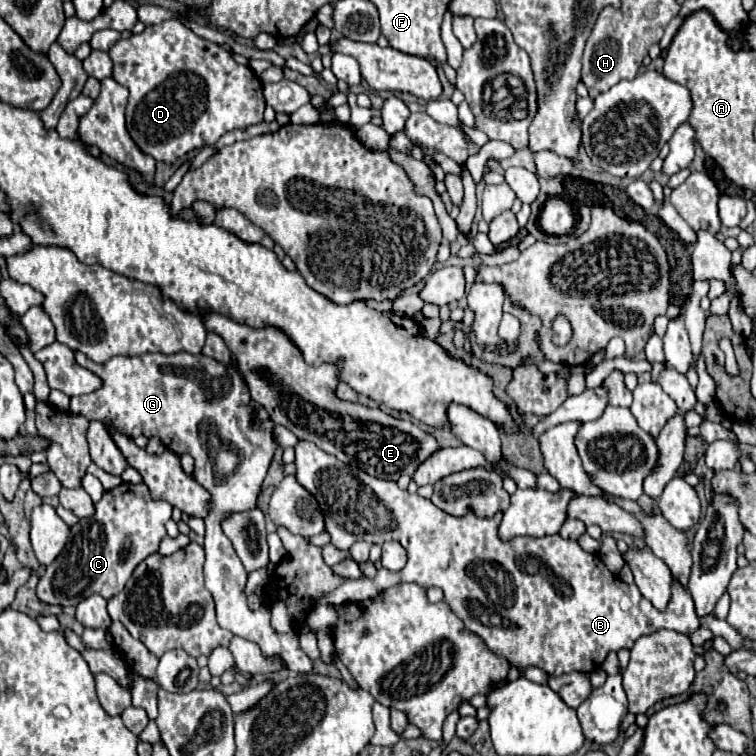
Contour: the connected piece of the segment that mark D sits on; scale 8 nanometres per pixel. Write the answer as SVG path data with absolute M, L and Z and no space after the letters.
M177 18L147 26L141 34L133 34L127 40L115 42L109 50L109 56L115 66L113 78L129 90L129 102L125 112L127 130L135 144L155 160L171 164L173 160L191 150L217 142L217 138L229 130L247 128L263 120L265 98L263 84L257 74L249 66L237 64L223 46L217 46L197 36Z

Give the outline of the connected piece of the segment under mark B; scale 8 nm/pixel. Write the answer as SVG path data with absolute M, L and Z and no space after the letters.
M357 472L357 478L367 484L373 494L391 508L395 530L385 530L389 536L397 532L395 538L403 544L409 554L407 566L399 572L390 572L385 568L377 571L373 580L347 580L331 594L323 596L319 604L349 604L373 598L375 592L385 590L397 582L417 582L423 588L439 586L445 594L445 602L451 610L465 622L465 626L483 638L495 654L515 654L515 668L525 670L529 666L537 666L545 670L549 676L561 676L567 672L591 672L601 666L609 652L619 652L621 648L631 648L635 640L643 634L651 634L655 630L667 628L681 634L691 634L699 628L699 616L693 608L693 598L679 584L673 582L673 598L665 612L653 608L649 600L641 596L635 584L625 584L619 576L611 574L607 566L601 562L597 554L585 552L577 540L563 540L561 536L517 536L509 542L501 542L497 538L497 522L489 518L475 518L467 514L463 518L455 518L443 510L439 510L431 500L421 498L419 494L409 494L401 490L393 480L381 480L369 476L367 472Z

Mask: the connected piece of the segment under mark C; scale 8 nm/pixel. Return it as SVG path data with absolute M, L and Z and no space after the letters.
M121 484L107 490L103 498L95 502L95 516L79 518L79 522L71 526L71 536L63 552L53 564L41 570L37 584L39 600L47 604L77 606L83 598L95 592L107 600L119 594L133 570L147 556L157 552L169 518L171 506L167 502L155 502L145 484Z

